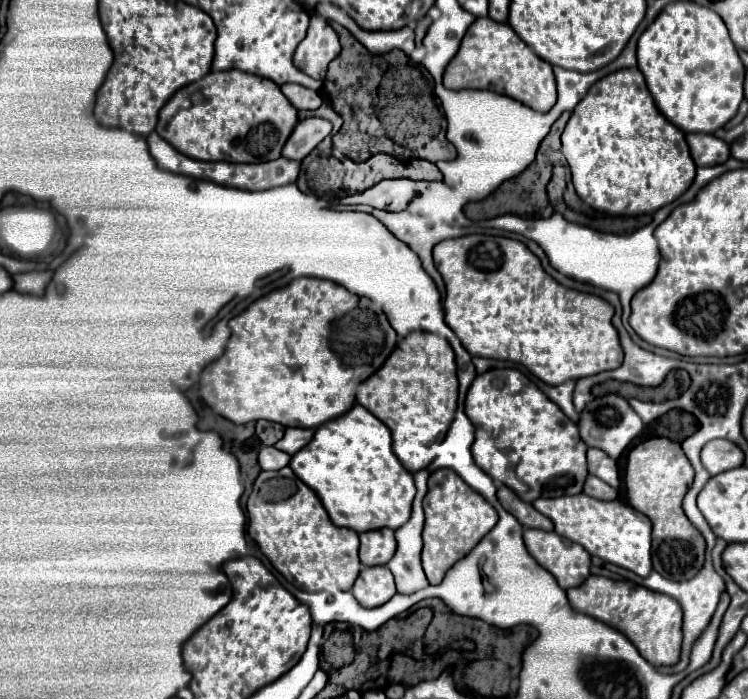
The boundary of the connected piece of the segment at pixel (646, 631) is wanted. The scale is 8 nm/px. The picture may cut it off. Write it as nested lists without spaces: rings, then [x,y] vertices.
[[[590,575],[580,587],[568,589],[566,593],[574,611],[590,615],[624,633],[648,663],[656,667],[678,663],[682,649],[682,609],[676,599],[632,581],[612,581],[600,575]]]

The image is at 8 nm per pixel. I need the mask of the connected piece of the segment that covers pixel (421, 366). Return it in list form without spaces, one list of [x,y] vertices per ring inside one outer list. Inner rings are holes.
[[[410,333],[398,341],[396,351],[386,359],[384,367],[358,387],[356,401],[386,423],[392,433],[392,449],[410,473],[426,469],[434,459],[430,445],[446,437],[458,407],[458,377],[452,347],[440,335]]]

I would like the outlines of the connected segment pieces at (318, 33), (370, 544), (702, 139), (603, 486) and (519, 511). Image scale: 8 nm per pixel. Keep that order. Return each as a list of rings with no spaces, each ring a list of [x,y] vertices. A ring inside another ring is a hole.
[[[312,13],[308,35],[294,53],[294,65],[312,79],[324,81],[328,63],[336,59],[338,53],[340,53],[340,43],[336,31],[328,25],[328,21],[322,15]]]
[[[378,529],[360,535],[360,561],[366,567],[386,565],[396,551],[396,539],[392,529]]]
[[[688,133],[686,141],[698,167],[720,165],[730,159],[730,145],[710,133]]]
[[[588,475],[586,485],[584,485],[584,493],[590,497],[598,497],[602,501],[614,501],[618,495],[618,491],[614,487],[610,487],[608,483],[604,483],[602,479],[598,479],[594,475]]]
[[[498,485],[498,499],[500,499],[502,507],[506,507],[506,511],[510,511],[524,527],[554,531],[552,521],[548,517],[544,517],[542,513],[538,513],[530,503],[522,501],[514,491],[510,491],[510,487]]]

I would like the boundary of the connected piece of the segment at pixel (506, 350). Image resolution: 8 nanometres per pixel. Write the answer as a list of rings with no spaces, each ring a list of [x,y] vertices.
[[[490,235],[446,239],[434,247],[434,263],[446,283],[446,323],[470,355],[520,363],[548,385],[576,381],[622,365],[622,347],[612,325],[614,307],[597,295],[566,289],[554,281],[524,243]]]

